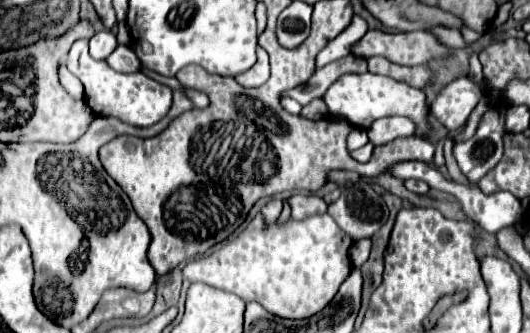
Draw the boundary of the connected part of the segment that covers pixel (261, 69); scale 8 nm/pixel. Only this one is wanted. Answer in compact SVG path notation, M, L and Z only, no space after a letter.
M259 47L257 49L257 63L249 71L239 73L235 79L241 85L245 85L245 87L259 87L259 85L263 85L269 79L269 55Z

